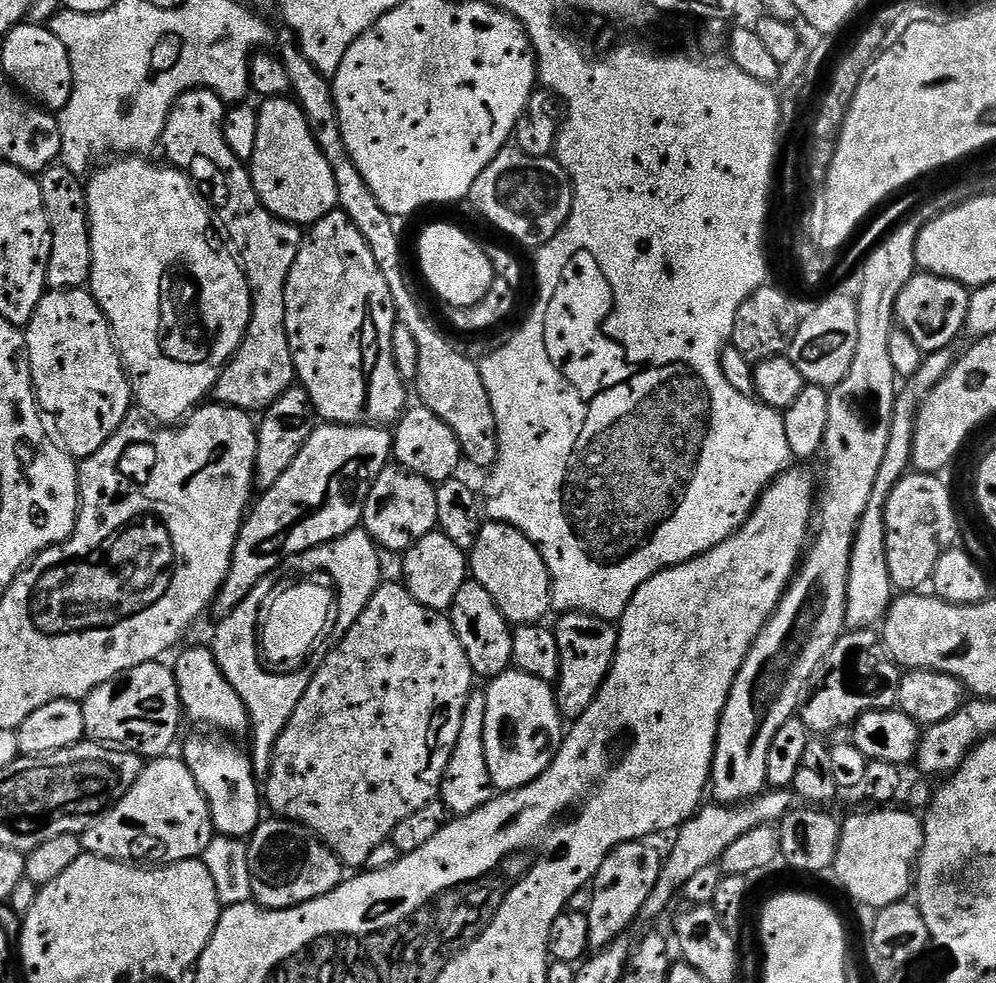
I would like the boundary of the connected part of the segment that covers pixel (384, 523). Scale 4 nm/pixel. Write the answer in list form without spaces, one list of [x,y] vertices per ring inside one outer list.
[[[389,466],[378,474],[366,498],[363,531],[367,532],[385,553],[405,553],[418,538],[438,528],[437,485],[399,466]]]

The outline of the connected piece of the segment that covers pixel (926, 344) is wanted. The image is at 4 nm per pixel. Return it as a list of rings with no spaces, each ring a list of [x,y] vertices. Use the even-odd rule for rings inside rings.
[[[917,274],[898,294],[896,319],[899,327],[908,332],[924,354],[942,351],[949,347],[956,335],[964,332],[964,323],[968,313],[969,289],[956,280],[946,277]]]

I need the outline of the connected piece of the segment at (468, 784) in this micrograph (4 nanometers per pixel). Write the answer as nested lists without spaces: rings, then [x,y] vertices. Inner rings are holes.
[[[473,691],[462,718],[462,730],[454,746],[454,754],[448,763],[444,781],[440,787],[439,799],[443,800],[453,817],[474,814],[494,798],[494,787],[490,778],[490,766],[486,762],[486,698],[484,692]]]

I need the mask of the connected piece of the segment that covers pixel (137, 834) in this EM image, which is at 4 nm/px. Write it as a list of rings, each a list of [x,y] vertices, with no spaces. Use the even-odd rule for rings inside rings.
[[[156,758],[145,763],[138,782],[134,782],[130,791],[96,820],[94,826],[83,832],[80,846],[87,855],[121,862],[151,862],[156,866],[203,857],[214,837],[208,799],[202,794],[198,782],[194,782],[194,774],[190,774],[183,759],[168,759],[172,758]]]

